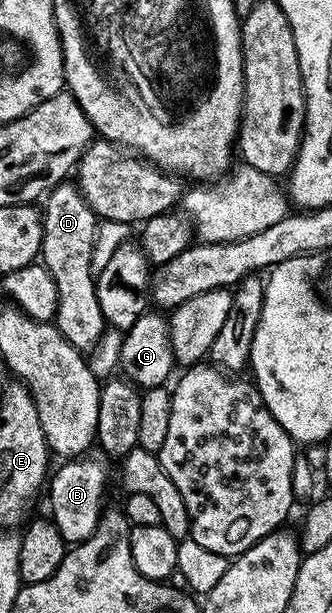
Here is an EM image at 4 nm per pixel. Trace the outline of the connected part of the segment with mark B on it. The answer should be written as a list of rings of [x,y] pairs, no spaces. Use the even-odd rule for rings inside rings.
[[[85,455],[63,462],[60,470],[51,474],[46,485],[46,497],[48,493],[48,505],[53,523],[62,531],[62,539],[72,547],[80,545],[94,531],[100,522],[100,514],[106,508],[104,492],[108,489],[108,469],[99,461],[99,456]]]

